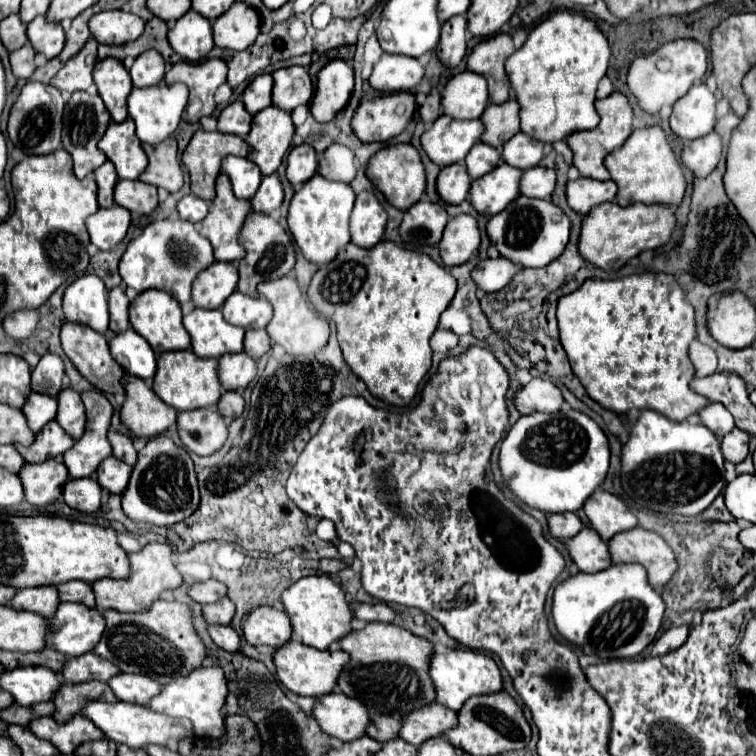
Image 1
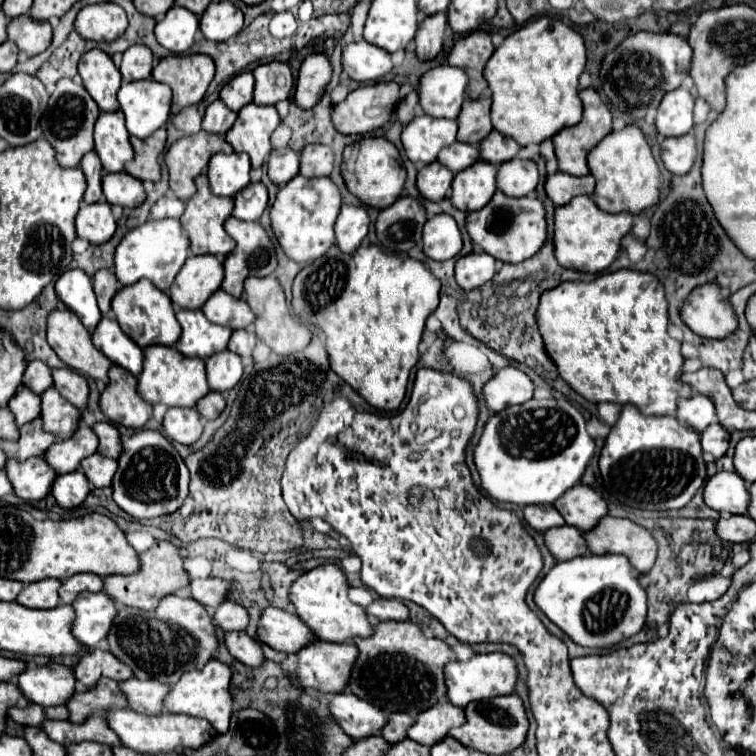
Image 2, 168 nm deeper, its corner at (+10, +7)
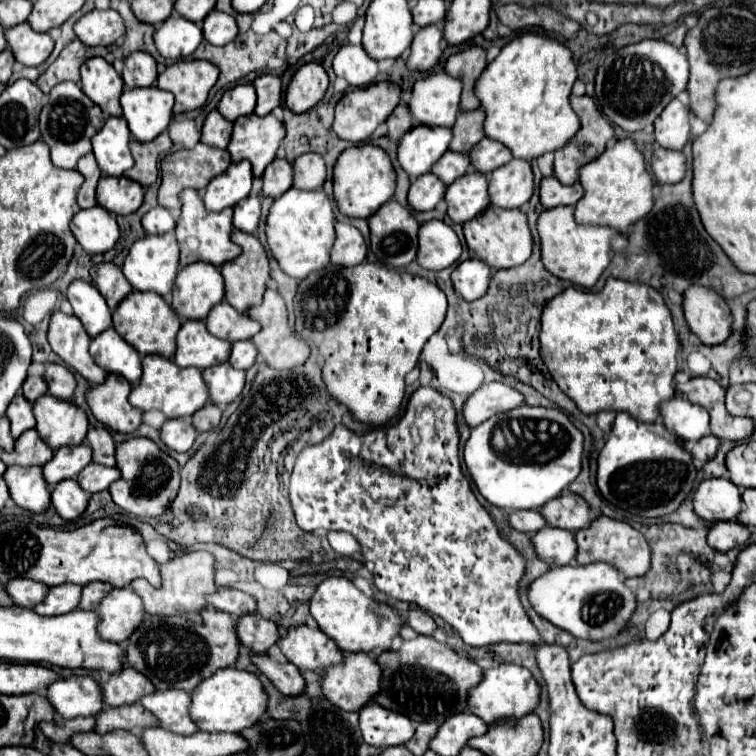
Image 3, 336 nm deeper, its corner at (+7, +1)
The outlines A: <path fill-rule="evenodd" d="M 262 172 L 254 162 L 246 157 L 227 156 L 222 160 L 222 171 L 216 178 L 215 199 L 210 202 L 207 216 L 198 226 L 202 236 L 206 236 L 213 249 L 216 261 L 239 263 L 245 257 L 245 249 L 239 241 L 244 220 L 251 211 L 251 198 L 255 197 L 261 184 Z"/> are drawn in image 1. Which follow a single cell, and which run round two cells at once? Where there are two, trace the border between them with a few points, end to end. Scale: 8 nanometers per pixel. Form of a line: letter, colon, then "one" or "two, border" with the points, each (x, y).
A: two, border (222, 171), (228, 176), (232, 191), (238, 197), (249, 201)

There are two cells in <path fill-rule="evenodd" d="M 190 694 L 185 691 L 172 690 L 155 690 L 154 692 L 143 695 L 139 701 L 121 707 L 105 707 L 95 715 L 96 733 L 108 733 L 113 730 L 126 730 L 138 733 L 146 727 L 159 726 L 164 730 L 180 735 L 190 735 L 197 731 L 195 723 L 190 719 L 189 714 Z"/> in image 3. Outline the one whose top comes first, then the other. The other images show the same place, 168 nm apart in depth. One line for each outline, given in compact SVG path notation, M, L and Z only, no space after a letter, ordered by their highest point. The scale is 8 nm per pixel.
M155 690L143 695L139 703L155 715L159 727L180 735L190 735L197 731L195 723L190 719L190 694L185 691Z
M139 701L121 707L105 707L95 715L96 733L108 733L113 730L126 730L138 733L146 727L159 726L155 715L146 710Z

